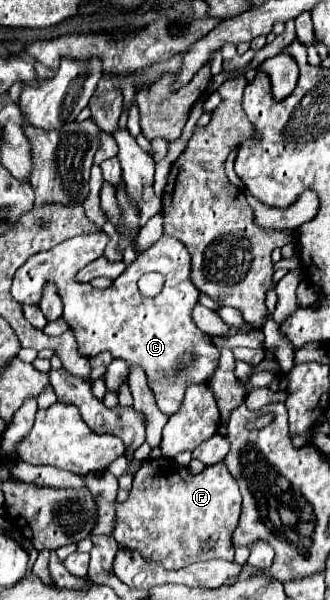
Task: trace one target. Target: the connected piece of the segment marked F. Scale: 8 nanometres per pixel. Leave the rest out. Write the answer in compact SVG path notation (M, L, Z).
M170 458L146 460L142 468L134 474L134 486L130 490L128 500L116 501L114 504L116 522L114 522L112 536L120 546L138 550L144 560L158 562L166 570L178 570L194 562L212 560L212 558L234 560L232 532L240 516L240 504L242 498L236 480L230 476L230 472L222 462L214 466L206 466L200 474L190 474L188 468L176 464L176 460Z

